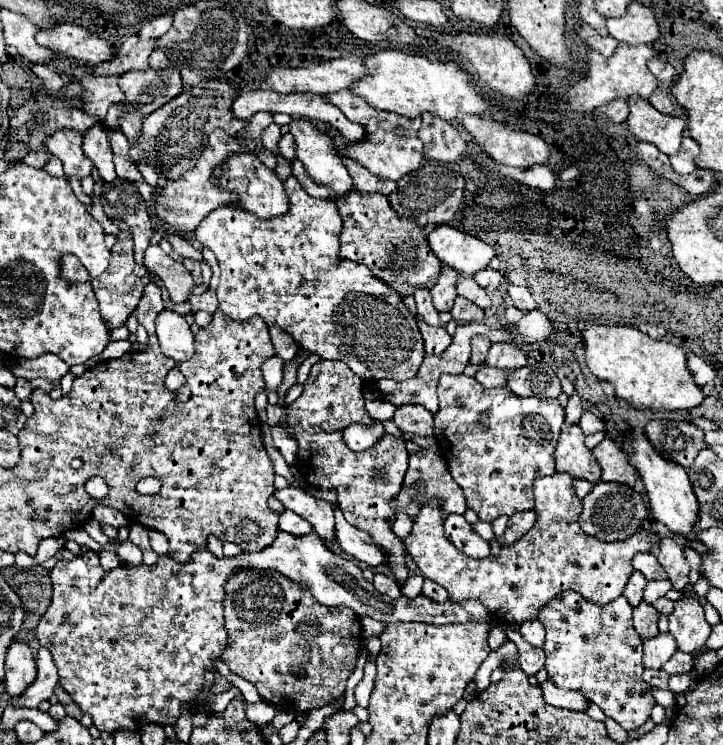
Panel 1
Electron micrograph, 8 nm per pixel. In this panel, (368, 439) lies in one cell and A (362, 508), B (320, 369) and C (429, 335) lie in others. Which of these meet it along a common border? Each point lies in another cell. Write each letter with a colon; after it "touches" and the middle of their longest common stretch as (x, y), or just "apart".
A: touches (360, 450)
B: touches (359, 424)
C: apart

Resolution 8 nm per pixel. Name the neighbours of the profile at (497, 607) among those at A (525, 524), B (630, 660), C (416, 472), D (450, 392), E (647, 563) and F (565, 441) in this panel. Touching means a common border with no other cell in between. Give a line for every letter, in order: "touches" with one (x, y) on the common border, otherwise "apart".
A: touches (525, 533)
B: touches (586, 598)
C: touches (429, 503)
D: touches (533, 487)
E: touches (639, 553)
F: touches (567, 474)

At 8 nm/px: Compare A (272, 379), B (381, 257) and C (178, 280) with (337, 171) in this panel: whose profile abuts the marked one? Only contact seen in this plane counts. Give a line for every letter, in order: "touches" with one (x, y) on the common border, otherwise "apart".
A: apart
B: touches (344, 194)
C: apart

